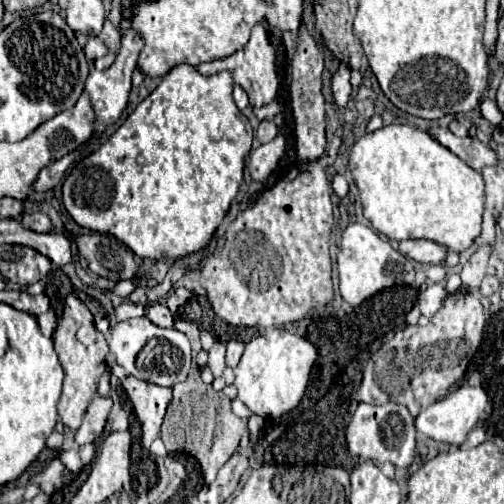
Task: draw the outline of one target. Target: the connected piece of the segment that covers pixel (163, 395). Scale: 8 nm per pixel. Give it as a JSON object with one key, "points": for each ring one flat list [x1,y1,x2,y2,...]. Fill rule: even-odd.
{"points":[[135,376,123,378,121,384,133,402,133,410,141,422,141,444,144,448,149,448,151,442,159,436,165,408,171,402,171,388,151,384]]}

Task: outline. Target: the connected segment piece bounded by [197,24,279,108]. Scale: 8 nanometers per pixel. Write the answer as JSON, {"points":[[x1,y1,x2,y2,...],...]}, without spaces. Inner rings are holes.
{"points":[[255,24,251,28,251,38,249,42,237,50,235,54,231,56,225,56,225,58,219,58,219,60,211,60,211,62,203,62,197,66,197,70,203,74,203,76,211,76,211,74,217,74,219,70,229,70,233,72,233,80,235,84,239,84,247,94,249,94,249,102,253,108,261,108,269,102,275,100,277,96,277,86,279,86,279,80,277,80,277,72,275,72,275,48,273,44,269,42,269,34,265,30,263,24]]}

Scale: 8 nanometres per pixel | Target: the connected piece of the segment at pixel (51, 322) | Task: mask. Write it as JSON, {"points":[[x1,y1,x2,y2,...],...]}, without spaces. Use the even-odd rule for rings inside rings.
{"points":[[49,310,49,312,45,312,45,314,41,314,39,318,37,318,37,322,39,322,39,328,41,328,41,332,49,338,53,334,53,330,57,327,57,316,53,310]]}

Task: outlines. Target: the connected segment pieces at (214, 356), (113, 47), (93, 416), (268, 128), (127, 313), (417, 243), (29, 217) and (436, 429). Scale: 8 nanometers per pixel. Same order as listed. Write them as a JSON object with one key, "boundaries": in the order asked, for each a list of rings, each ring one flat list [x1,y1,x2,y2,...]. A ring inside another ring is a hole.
{"boundaries":[[[215,342,213,348,209,350,209,362,207,366,213,370,215,376,221,376,225,370,225,344]],[[109,20,105,22,105,26,103,26,103,30,101,30,99,38,107,44,107,48,109,48,113,54,117,54,117,52,119,52,119,48,121,48,121,34,117,32,117,28,115,28]],[[95,396,85,412,83,424,81,428,75,432,75,442,79,446,85,446,89,442,93,442,95,438,99,438,103,434,107,416,111,410,111,398,103,398,103,396]],[[263,120,263,122,259,124,259,128,257,128,257,140,259,140,261,144,265,144,265,142,271,142,275,136,277,136,277,126,275,126,275,122,273,122,273,120]],[[129,302,129,304,121,304,115,308,117,320,135,318,135,316,143,316,143,314,145,314,145,304,141,304,141,302]],[[403,240,399,242,399,252,419,264,439,264,445,262,449,250,433,240]],[[43,212,23,214,21,224,23,224,27,230,33,230,33,232,51,232,51,230,53,230,51,220,49,220,49,218,47,218]],[[459,386,455,392,445,396,443,400,435,402,427,410,423,410,415,418,415,426,419,432,427,434,429,438,437,442,447,442,447,444,463,444,469,430,477,424,480,419,487,419,492,413,492,405,487,393,481,386]]]}

